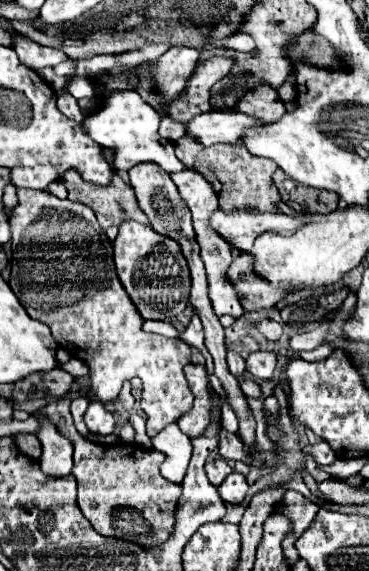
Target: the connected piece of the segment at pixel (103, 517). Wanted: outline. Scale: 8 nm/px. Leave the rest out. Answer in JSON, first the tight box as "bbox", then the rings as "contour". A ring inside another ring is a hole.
{"bbox":[40,398,182,548],"contour":[[[72,398],[52,400],[40,412],[74,444],[74,470],[78,480],[78,506],[102,536],[122,538],[142,548],[156,548],[170,540],[176,522],[178,496],[182,484],[170,482],[160,474],[160,464],[166,460],[162,452],[140,448],[138,444],[94,444],[78,434],[72,412]],[[110,502],[126,502],[112,506]]]}

